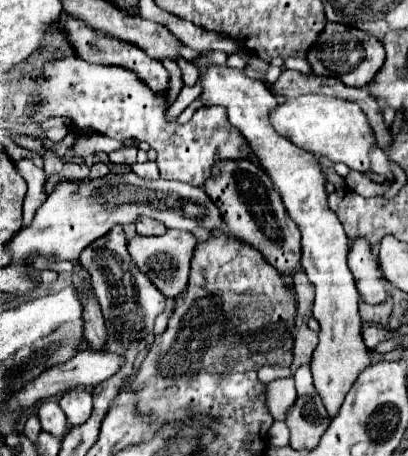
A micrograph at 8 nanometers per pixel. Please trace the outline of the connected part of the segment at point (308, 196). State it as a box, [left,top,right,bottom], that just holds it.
[200,64,370,416]

